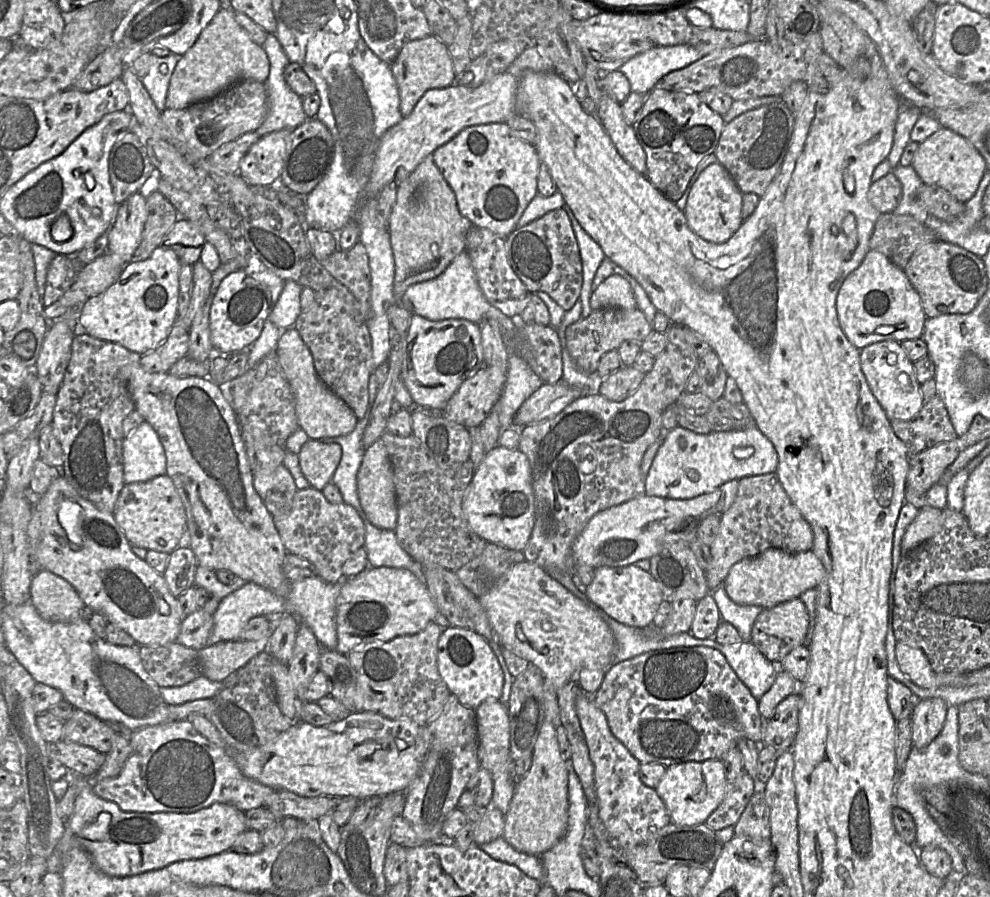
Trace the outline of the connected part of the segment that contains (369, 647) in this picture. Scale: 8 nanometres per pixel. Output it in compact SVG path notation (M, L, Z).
M430 622L422 631L396 637L390 641L375 641L362 644L349 651L348 657L356 673L355 709L371 711L390 719L409 719L427 725L442 710L450 692L442 680L437 666L439 637L443 628Z

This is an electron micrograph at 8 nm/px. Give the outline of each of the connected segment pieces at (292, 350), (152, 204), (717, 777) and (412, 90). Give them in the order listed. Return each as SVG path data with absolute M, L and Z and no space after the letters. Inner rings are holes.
M291 327L282 331L276 354L294 395L299 428L307 434L309 440L322 440L350 433L356 426L358 420L356 415L319 379L314 368L312 354L296 329Z
M157 189L151 191L146 199L146 220L141 240L132 260L145 260L162 245L166 234L178 219L174 206Z
M720 759L690 761L666 767L667 770L655 788L663 801L672 824L695 826L703 824L719 807L727 791L725 766Z
M434 35L406 43L390 64L399 92L399 110L403 118L409 116L421 97L429 90L446 88L455 83L457 76L448 46Z

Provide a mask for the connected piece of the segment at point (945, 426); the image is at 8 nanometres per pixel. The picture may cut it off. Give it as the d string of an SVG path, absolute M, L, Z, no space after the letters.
M939 395L925 403L913 419L890 419L890 424L896 436L906 445L909 458L959 437Z

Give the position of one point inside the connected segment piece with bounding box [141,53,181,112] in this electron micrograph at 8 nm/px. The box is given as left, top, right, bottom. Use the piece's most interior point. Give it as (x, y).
(157, 80)

